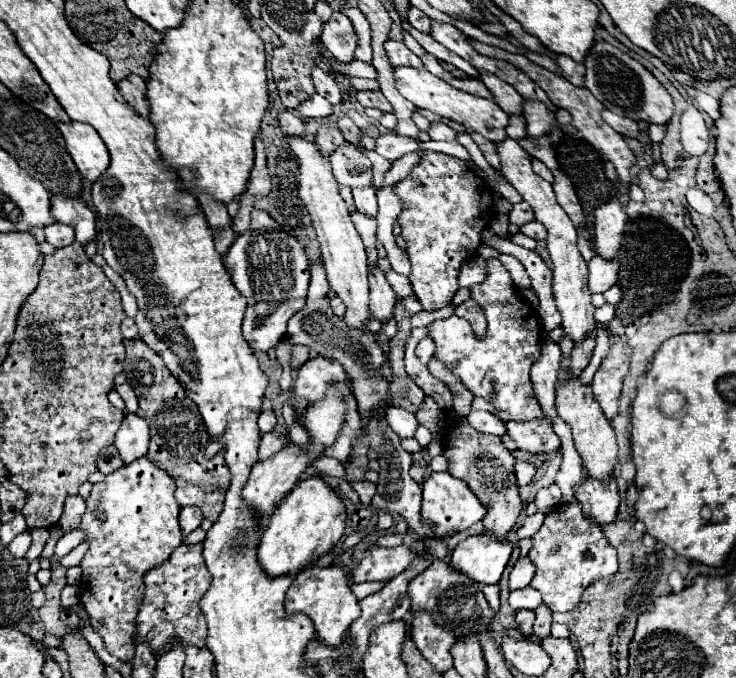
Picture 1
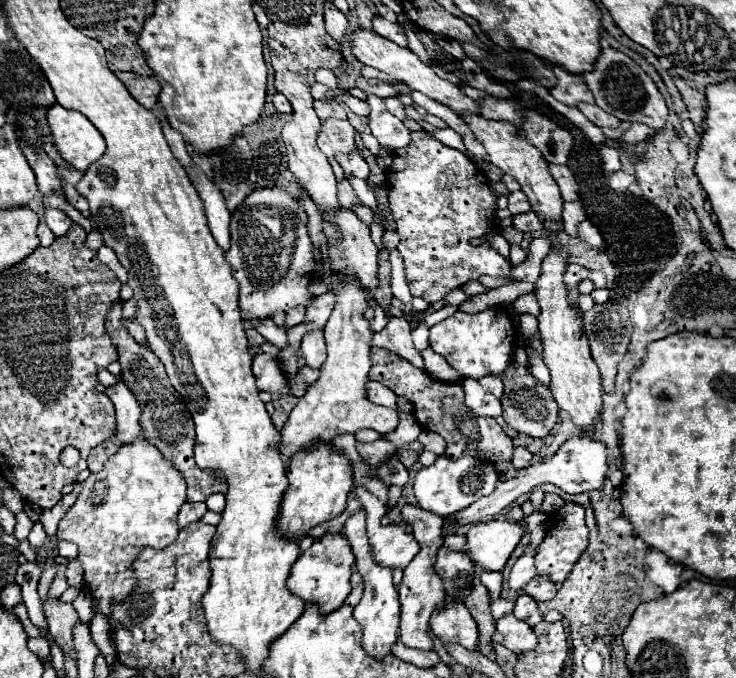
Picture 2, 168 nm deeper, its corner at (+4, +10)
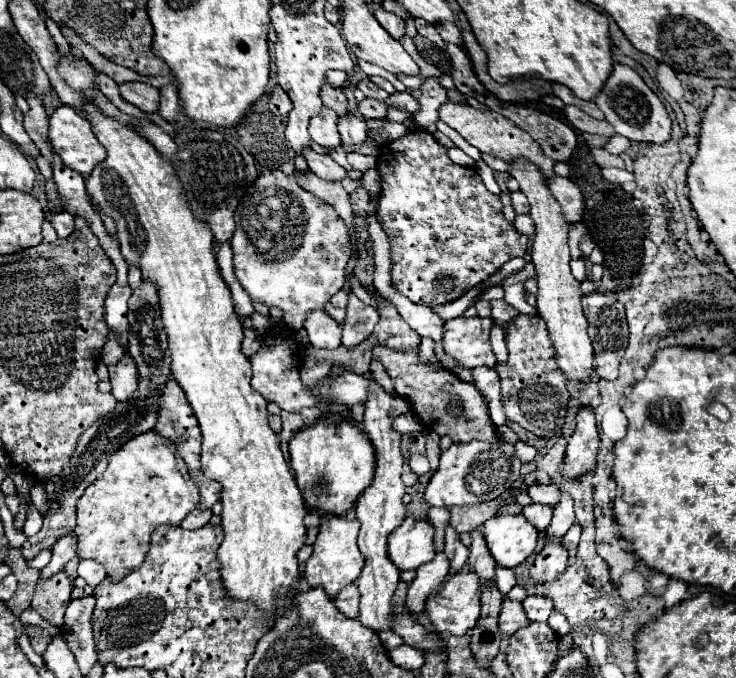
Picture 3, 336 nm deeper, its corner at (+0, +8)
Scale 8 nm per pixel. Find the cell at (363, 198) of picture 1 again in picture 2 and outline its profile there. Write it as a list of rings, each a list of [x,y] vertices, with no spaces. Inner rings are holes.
[[[356,146],[356,148],[352,148],[352,152],[350,152],[348,156],[344,156],[344,154],[336,156],[336,160],[338,160],[338,162],[340,162],[340,166],[344,168],[344,172],[346,172],[346,174],[350,174],[350,176],[356,176],[356,178],[366,180],[366,178],[368,178],[368,174],[370,174],[370,168],[368,168],[368,164],[366,164],[364,156],[360,154],[358,146]]]

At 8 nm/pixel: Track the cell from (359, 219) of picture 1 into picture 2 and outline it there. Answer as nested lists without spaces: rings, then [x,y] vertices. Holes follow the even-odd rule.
[[[340,180],[340,182],[338,182],[338,202],[340,202],[344,208],[352,208],[352,204],[358,202],[358,196],[356,196],[356,192],[352,190],[352,186],[348,184],[348,180]]]

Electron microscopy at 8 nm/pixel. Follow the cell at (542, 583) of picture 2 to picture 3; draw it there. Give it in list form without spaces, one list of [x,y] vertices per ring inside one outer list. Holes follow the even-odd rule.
[[[548,542],[530,568],[530,580],[534,584],[556,580],[566,566],[568,566],[568,554],[564,554],[564,546],[556,542]]]

